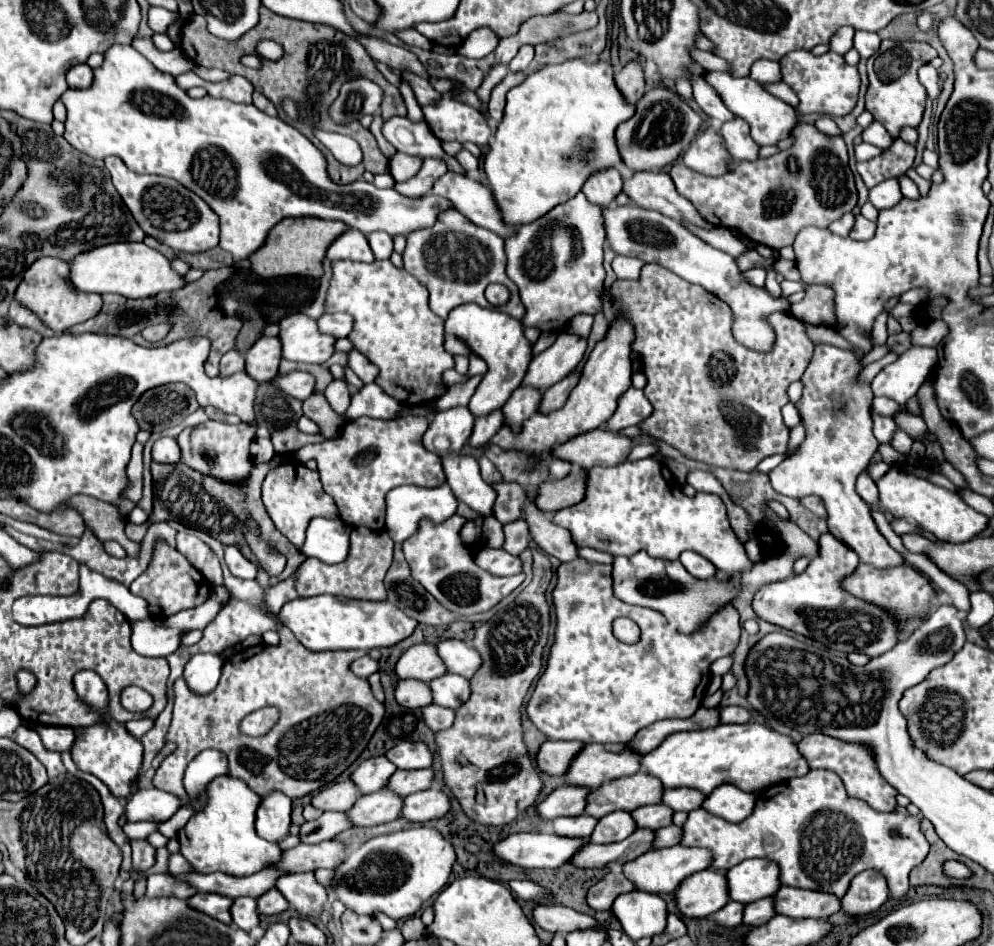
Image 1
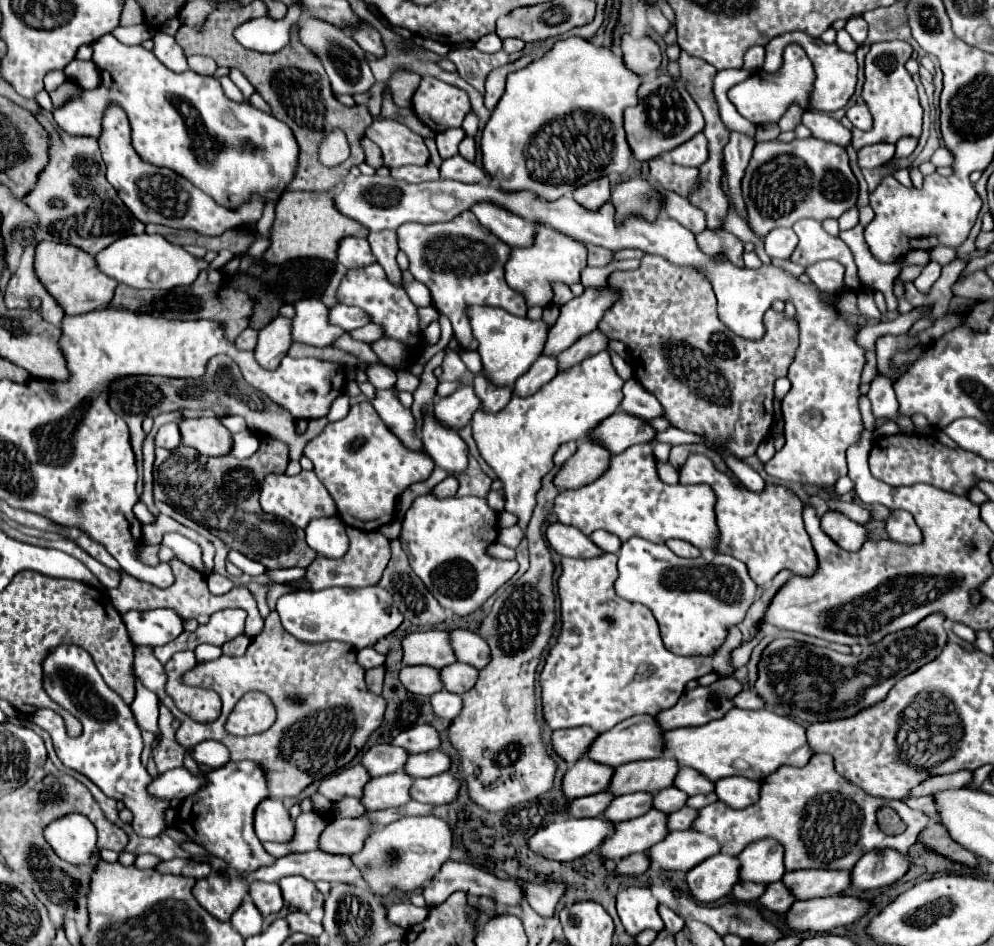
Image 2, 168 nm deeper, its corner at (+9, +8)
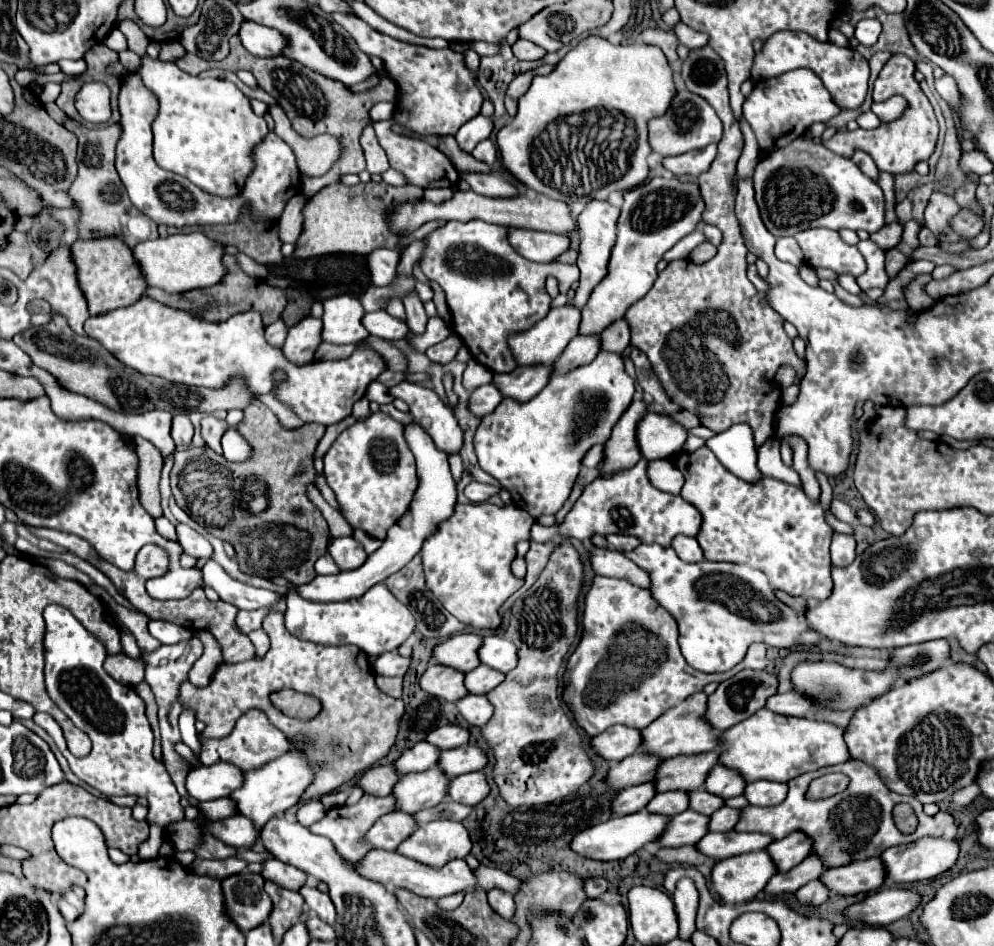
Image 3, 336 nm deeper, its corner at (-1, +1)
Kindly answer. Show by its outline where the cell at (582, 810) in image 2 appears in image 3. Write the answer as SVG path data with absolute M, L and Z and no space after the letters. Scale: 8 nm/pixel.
M651 783L627 787L611 799L611 813L629 815L629 813L641 811L651 801L653 795L655 795L655 785L651 785Z

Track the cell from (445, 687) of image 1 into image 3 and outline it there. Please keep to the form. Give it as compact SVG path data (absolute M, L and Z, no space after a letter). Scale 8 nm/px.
M479 665L465 675L465 687L473 695L485 695L491 689L495 689L495 685L503 681L503 677L505 677L503 673L489 669L487 665Z

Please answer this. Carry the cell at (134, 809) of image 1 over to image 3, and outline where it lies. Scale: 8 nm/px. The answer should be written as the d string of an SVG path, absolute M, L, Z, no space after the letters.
M219 763L211 767L193 767L187 775L185 789L197 801L213 801L229 797L243 783L243 771Z

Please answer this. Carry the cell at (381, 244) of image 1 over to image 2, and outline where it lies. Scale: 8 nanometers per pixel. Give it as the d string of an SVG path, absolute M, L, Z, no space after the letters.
M393 230L371 232L367 240L371 244L371 250L373 250L377 262L383 266L389 282L393 282L395 286L401 286L401 270L399 270L399 266L395 262L395 256L399 252L397 234Z

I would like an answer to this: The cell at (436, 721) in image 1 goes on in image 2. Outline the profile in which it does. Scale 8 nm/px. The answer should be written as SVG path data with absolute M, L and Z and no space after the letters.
M441 690L437 694L431 696L431 704L437 716L445 718L445 720L453 720L459 712L461 712L461 696Z

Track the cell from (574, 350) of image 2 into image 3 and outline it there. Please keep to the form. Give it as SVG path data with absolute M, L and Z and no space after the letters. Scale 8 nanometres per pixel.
M623 319L615 321L601 333L601 351L611 351L621 355L627 345L629 345L629 329Z

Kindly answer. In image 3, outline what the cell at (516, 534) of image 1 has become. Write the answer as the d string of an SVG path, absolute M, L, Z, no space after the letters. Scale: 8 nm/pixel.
M601 351L589 365L573 369L571 373L565 375L553 375L549 383L527 403L503 399L501 393L491 383L477 387L469 397L469 411L477 417L483 417L473 439L479 465L511 493L513 505L527 511L533 519L541 515L555 515L571 493L575 477L581 469L583 455L593 445L607 441L613 425L631 405L633 395L635 395L635 381L627 375L621 355L607 351Z

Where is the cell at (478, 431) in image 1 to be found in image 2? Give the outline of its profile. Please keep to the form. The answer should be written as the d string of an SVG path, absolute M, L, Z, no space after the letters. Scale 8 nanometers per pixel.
M483 374L475 376L473 386L475 386L477 396L483 402L483 410L489 410L489 412L499 412L501 408L505 408L505 404L513 396L513 388L509 388L509 386L495 386Z

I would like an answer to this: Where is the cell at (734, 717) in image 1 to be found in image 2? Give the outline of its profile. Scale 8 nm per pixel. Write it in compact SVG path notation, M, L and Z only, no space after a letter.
M749 688L749 690L743 690L741 694L735 696L735 706L747 708L747 710L759 710L759 708L765 708L765 702L761 702L759 694L755 694L755 690Z

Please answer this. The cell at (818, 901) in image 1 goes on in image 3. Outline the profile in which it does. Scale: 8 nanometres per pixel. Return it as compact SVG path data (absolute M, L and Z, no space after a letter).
M873 857L871 861L857 861L839 869L827 869L825 873L821 873L819 881L831 893L849 897L879 889L885 881L885 873L879 857Z

